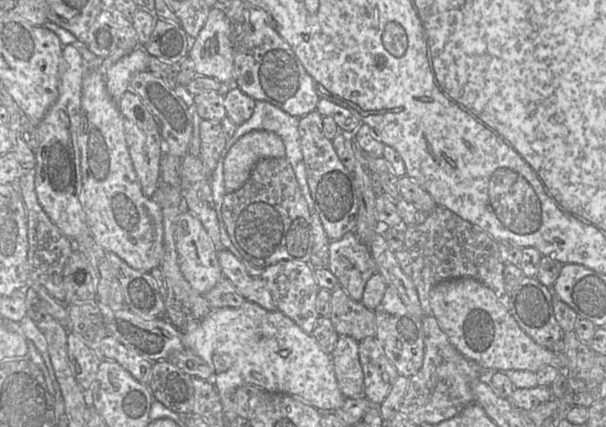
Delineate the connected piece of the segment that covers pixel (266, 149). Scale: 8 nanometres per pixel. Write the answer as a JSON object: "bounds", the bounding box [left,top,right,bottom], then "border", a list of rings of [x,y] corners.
{"bounds":[224,130,285,192],"border":[[[256,130],[243,135],[224,158],[226,192],[241,188],[259,160],[285,157],[285,153],[282,139],[273,132]]]}

